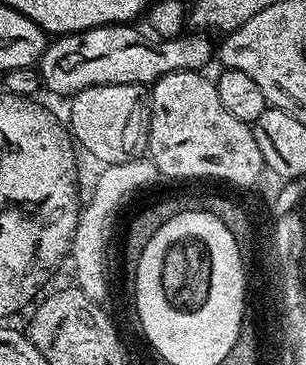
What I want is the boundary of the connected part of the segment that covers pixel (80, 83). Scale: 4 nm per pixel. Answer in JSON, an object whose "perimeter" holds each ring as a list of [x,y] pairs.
{"perimeter":[[[131,23],[103,24],[97,28],[87,28],[81,32],[60,34],[47,45],[38,63],[38,75],[41,85],[49,88],[56,96],[71,98],[90,86],[106,86],[107,84],[143,84],[151,86],[166,74],[175,72],[200,72],[211,60],[214,60],[214,44],[204,34],[181,34],[175,39],[157,39],[157,44],[148,40],[140,40],[140,32]]]}

